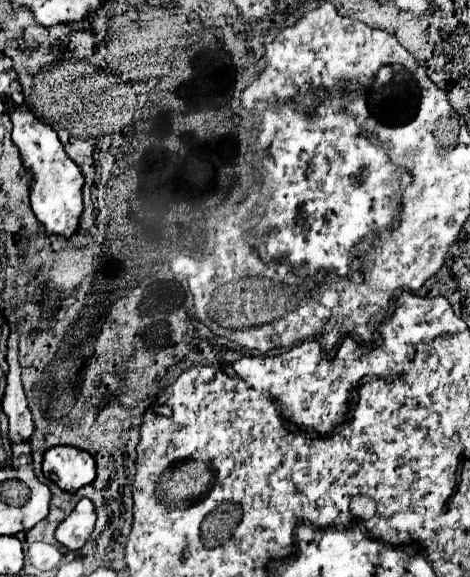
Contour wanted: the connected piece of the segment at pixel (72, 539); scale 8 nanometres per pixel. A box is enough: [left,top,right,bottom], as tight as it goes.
[56,499,96,549]

